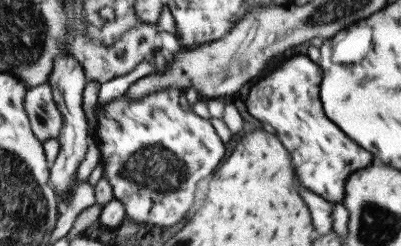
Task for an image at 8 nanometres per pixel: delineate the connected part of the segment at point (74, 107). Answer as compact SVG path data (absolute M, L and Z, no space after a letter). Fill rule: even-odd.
M70 54L56 56L52 60L52 69L47 84L51 88L52 101L62 117L62 126L57 136L59 151L52 167L49 169L49 180L52 182L52 186L56 188L55 196L58 198L72 188L72 178L76 174L76 168L78 168L78 164L82 162L84 154L88 150L89 144L86 143L86 136L88 136L86 128L88 126L81 103L82 90L87 81L81 72L80 64Z

